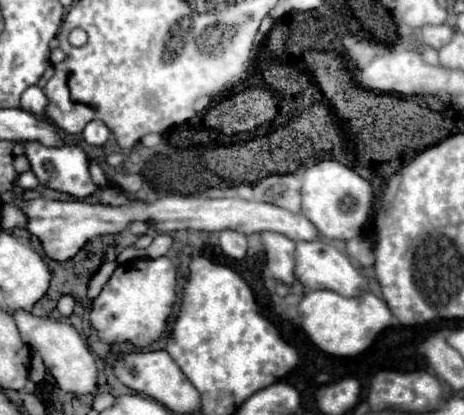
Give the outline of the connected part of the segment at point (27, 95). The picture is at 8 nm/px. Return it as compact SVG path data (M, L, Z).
M32 86L22 94L22 108L32 114L44 114L46 104L48 104L48 100L38 86Z

